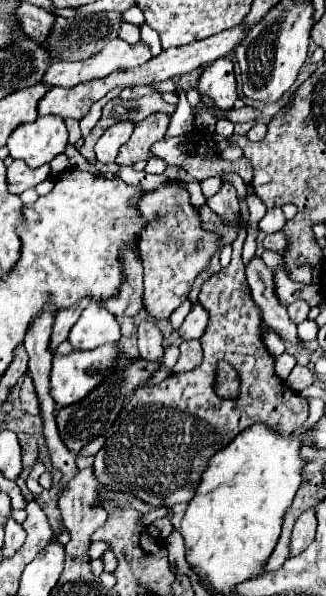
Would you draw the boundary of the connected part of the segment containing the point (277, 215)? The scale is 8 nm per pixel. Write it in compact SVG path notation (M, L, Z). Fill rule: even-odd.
M271 208L267 210L267 214L263 216L263 220L259 222L259 228L265 232L265 234L271 234L271 232L279 232L285 224L285 216L281 212L281 208Z

